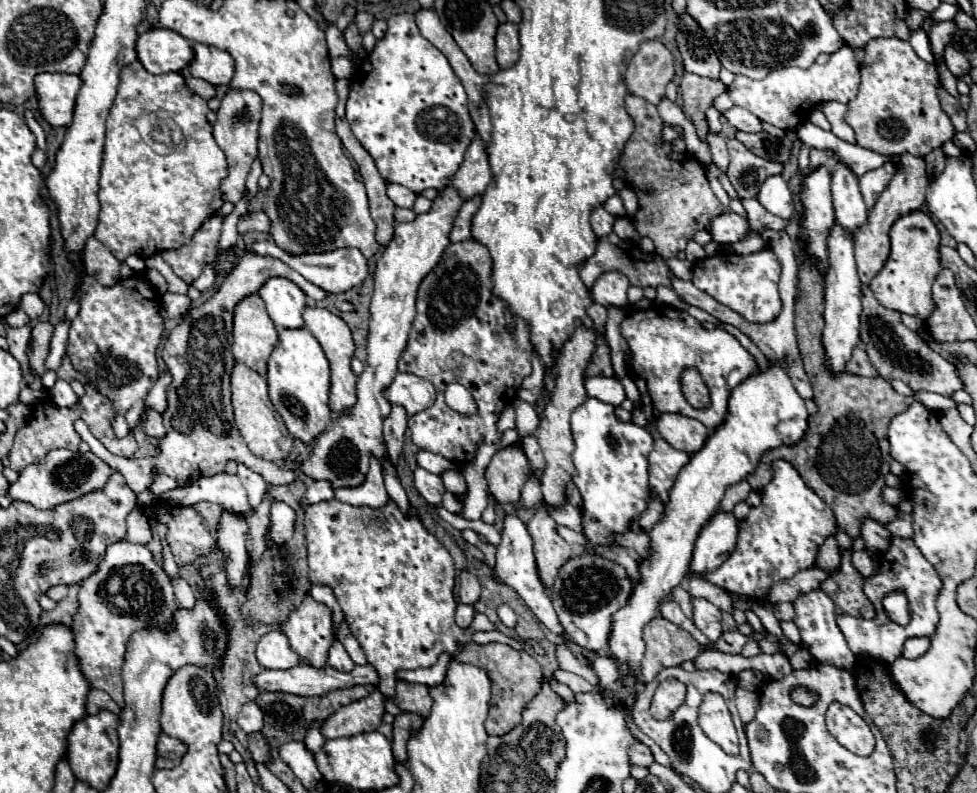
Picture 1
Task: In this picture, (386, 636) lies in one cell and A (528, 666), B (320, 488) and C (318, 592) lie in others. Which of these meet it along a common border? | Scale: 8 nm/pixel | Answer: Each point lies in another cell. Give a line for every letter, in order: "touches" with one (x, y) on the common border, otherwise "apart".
A: touches (463, 648)
B: touches (319, 501)
C: touches (333, 595)

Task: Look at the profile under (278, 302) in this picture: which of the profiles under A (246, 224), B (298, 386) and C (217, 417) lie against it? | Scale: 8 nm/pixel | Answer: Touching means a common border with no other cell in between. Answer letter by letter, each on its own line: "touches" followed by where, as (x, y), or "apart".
A: apart
B: touches (290, 327)
C: touches (287, 279)

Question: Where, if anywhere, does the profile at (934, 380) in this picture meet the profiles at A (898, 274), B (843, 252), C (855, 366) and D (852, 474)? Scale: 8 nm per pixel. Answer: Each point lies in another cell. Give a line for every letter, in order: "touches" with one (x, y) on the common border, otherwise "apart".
A: touches (881, 303)
B: touches (859, 314)
C: touches (869, 359)
D: touches (884, 379)

